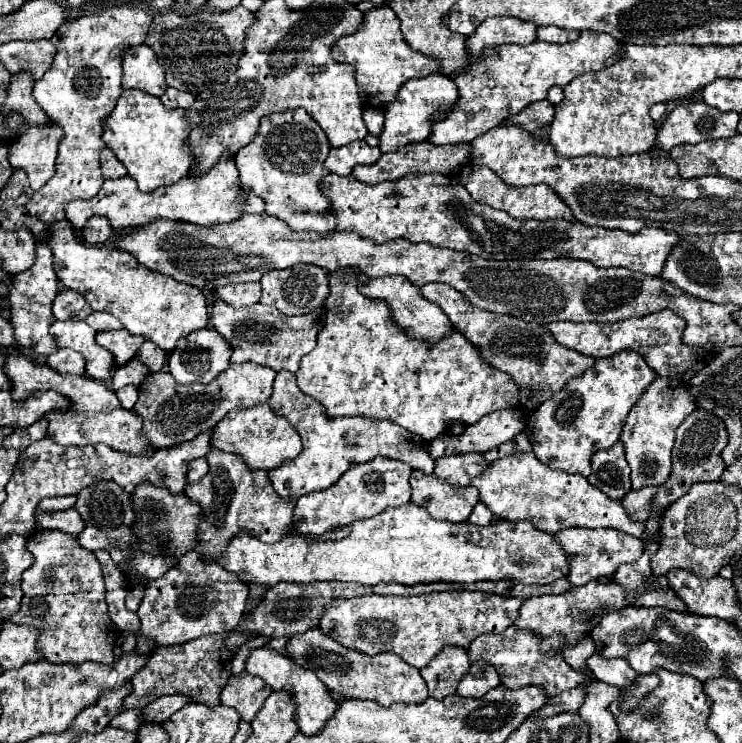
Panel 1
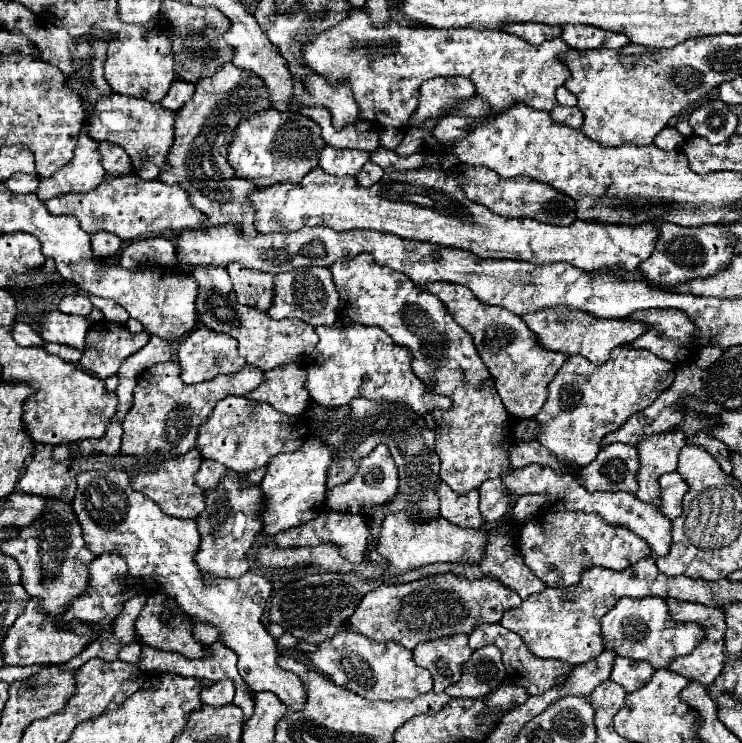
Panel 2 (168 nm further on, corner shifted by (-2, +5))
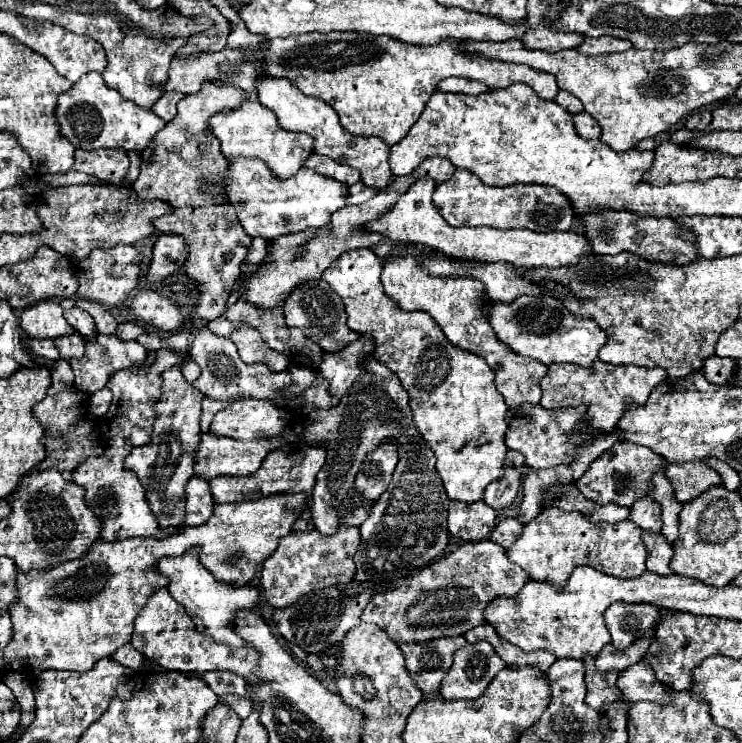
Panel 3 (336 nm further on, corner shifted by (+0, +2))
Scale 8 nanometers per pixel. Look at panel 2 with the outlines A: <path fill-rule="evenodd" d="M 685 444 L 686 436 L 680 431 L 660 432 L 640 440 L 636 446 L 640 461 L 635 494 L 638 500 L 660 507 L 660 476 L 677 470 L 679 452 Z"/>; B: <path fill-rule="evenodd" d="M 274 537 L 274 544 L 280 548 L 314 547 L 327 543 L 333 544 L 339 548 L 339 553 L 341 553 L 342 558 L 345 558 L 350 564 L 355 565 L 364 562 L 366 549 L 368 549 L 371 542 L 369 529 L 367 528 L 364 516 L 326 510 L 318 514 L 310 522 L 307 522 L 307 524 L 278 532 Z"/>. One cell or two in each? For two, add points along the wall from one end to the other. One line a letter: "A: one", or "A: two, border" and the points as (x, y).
A: one
B: one

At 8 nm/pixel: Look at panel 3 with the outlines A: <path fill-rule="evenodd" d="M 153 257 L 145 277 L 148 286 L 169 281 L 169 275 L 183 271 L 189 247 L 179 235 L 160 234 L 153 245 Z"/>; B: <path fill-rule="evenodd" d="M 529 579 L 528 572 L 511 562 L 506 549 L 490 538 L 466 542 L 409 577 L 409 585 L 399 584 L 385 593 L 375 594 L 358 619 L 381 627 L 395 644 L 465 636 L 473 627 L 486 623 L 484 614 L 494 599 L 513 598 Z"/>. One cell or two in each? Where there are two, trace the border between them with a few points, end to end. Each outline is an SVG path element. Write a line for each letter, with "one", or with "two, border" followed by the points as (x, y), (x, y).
A: one
B: one

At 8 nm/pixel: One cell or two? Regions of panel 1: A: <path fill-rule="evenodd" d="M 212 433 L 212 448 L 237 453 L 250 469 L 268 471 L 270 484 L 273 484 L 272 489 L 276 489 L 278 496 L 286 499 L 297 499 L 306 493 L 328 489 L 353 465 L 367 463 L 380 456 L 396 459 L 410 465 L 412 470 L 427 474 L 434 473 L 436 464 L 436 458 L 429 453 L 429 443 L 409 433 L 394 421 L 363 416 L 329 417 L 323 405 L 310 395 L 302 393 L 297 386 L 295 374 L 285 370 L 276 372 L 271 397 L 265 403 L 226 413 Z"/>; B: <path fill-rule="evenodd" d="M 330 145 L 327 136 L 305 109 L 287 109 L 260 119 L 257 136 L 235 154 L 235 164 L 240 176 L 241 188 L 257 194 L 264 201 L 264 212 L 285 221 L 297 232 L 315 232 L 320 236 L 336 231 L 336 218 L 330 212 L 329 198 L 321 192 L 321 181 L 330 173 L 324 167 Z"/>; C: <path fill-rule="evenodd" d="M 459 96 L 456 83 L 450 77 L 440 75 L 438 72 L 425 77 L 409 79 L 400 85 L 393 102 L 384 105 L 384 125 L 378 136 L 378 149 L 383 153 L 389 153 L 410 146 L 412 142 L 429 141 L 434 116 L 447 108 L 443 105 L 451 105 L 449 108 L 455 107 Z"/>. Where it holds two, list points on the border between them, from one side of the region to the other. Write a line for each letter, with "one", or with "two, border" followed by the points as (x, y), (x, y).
A: two, border (266, 402), (292, 426), (301, 441), (301, 449), (294, 459), (285, 460), (268, 472)
B: one
C: one

